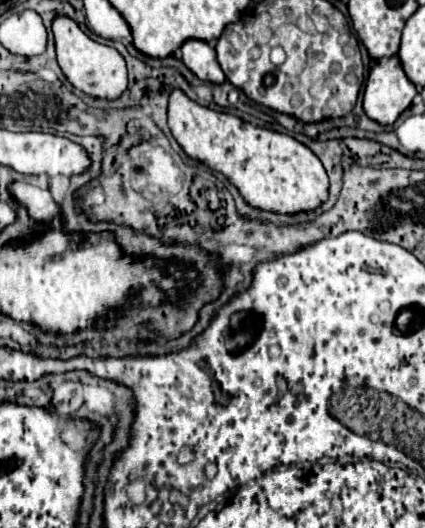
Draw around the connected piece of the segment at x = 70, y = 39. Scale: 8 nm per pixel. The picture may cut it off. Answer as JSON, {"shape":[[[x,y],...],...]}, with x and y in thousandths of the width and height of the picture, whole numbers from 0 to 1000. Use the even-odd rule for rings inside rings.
{"shape":[[[132,30],[122,42],[122,61],[127,61],[127,80],[132,80],[136,121],[174,167],[193,170],[207,182],[254,186],[254,189],[278,186],[296,170],[296,163],[301,163],[296,117],[273,91],[221,80],[160,30]]]}

